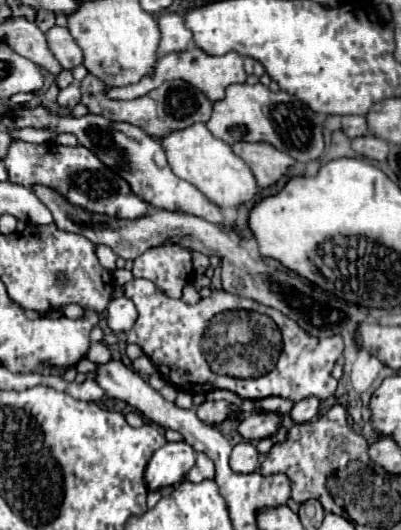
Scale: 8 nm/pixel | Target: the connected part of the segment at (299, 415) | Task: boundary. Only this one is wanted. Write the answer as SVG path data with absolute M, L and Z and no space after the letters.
M307 397L307 399L301 399L299 403L295 403L289 415L295 423L307 423L317 417L319 405L321 405L321 401L317 397Z

